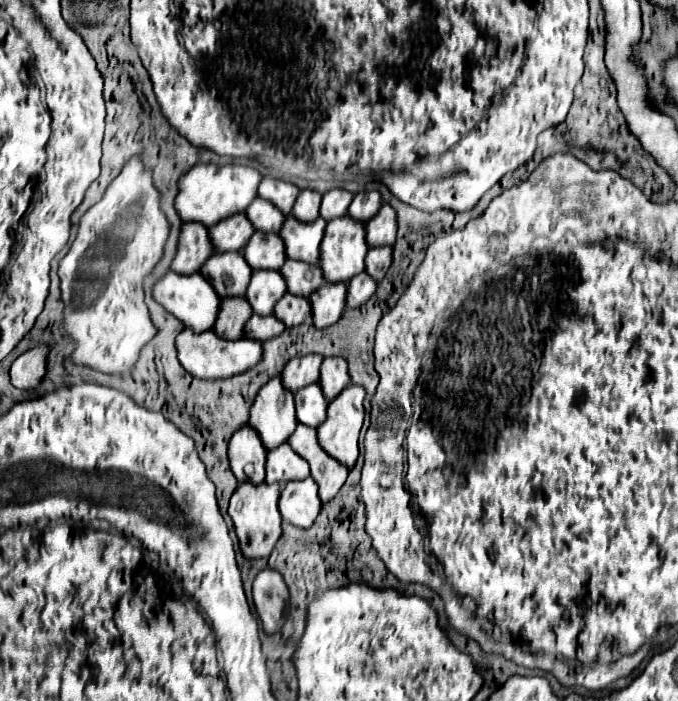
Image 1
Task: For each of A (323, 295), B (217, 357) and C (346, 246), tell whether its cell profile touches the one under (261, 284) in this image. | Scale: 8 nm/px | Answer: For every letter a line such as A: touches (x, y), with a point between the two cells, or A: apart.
A: apart
B: apart
C: apart

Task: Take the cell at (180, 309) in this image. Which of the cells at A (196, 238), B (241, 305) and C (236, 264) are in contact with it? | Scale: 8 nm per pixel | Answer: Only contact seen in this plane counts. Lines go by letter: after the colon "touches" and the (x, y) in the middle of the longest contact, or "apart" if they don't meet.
A: touches (183, 273)
B: touches (216, 314)
C: touches (210, 283)

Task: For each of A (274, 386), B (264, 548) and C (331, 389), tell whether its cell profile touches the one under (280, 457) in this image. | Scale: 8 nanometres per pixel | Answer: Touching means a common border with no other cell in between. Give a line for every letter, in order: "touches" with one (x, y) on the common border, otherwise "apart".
A: touches (278, 446)
B: touches (272, 483)
C: apart

